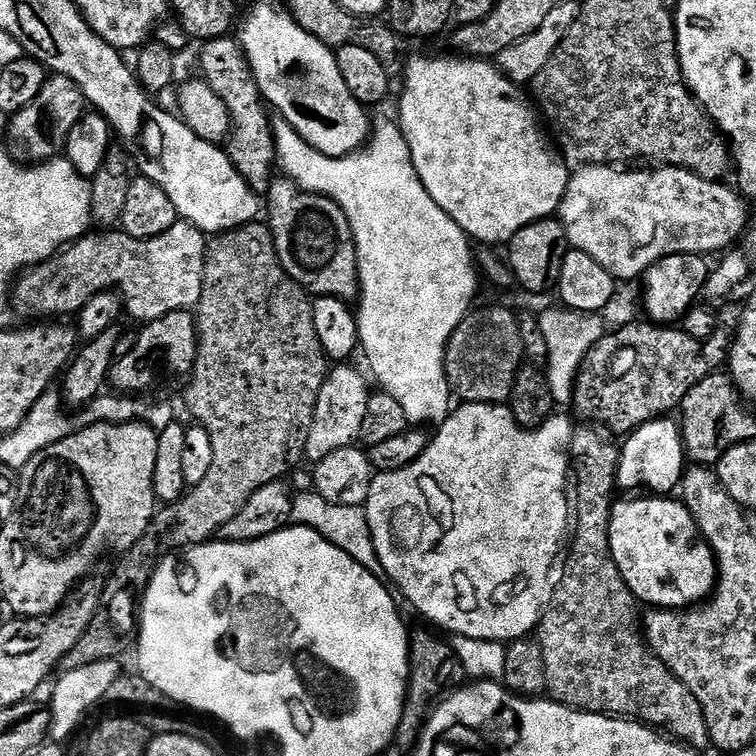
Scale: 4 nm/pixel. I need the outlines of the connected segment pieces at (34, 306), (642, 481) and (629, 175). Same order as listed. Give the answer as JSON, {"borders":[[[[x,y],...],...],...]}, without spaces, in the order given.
{"borders":[[[[177,222],[166,230],[166,234],[158,234],[149,240],[139,240],[128,236],[122,230],[108,230],[104,236],[85,234],[71,245],[54,256],[43,260],[34,268],[27,269],[15,281],[14,291],[10,300],[17,309],[21,308],[28,316],[44,316],[40,318],[64,318],[71,314],[79,314],[94,298],[94,294],[102,294],[115,290],[121,301],[125,313],[128,312],[139,322],[157,320],[166,314],[174,314],[185,310],[195,309],[200,302],[202,282],[204,281],[204,256],[208,252],[209,241],[205,233],[187,222]]],[[[661,418],[646,422],[623,441],[620,449],[620,465],[616,471],[616,482],[623,488],[649,488],[652,494],[672,494],[679,489],[686,471],[684,439],[680,436],[680,425],[675,419]]],[[[585,164],[583,166],[577,167],[575,171],[571,173],[568,177],[568,185],[566,186],[566,194],[562,198],[562,202],[560,203],[560,207],[558,209],[558,219],[561,224],[564,225],[564,234],[568,238],[569,245],[575,251],[585,252],[586,254],[590,254],[590,258],[594,258],[594,262],[598,262],[598,266],[602,266],[608,271],[609,274],[616,277],[617,281],[624,282],[624,280],[632,280],[635,278],[643,277],[643,274],[646,269],[650,266],[654,266],[654,262],[658,262],[662,258],[666,258],[667,256],[673,256],[674,254],[709,254],[708,252],[720,252],[723,253],[725,250],[731,249],[733,247],[734,242],[739,241],[741,237],[743,237],[750,219],[750,213],[748,213],[748,208],[744,203],[746,203],[745,197],[741,195],[739,191],[735,187],[727,188],[727,183],[717,182],[715,180],[707,180],[706,178],[702,178],[698,174],[694,174],[690,170],[686,170],[685,168],[670,168],[667,166],[648,166],[645,172],[624,172],[628,170],[621,170],[619,167],[610,165],[610,164]]]]}

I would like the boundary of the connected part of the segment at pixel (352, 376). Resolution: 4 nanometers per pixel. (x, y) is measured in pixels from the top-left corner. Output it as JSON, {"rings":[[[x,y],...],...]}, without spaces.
{"rings":[[[344,362],[333,367],[318,394],[314,418],[304,447],[304,456],[310,458],[309,461],[326,458],[326,454],[334,454],[334,450],[353,447],[360,440],[362,418],[366,418],[370,387],[368,388],[364,381],[363,374],[350,365],[351,363]]]}

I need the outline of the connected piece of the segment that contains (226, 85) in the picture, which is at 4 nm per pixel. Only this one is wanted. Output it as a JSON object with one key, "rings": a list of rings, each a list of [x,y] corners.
{"rings":[[[231,35],[219,36],[213,40],[203,41],[200,52],[200,72],[199,75],[210,86],[210,90],[214,90],[214,94],[218,94],[218,98],[222,98],[222,102],[226,102],[226,110],[232,119],[231,131],[226,141],[226,151],[232,159],[232,164],[238,170],[238,174],[242,174],[242,178],[247,182],[248,187],[257,194],[267,193],[268,187],[274,179],[274,169],[277,167],[276,158],[276,137],[272,134],[273,117],[268,117],[270,113],[269,105],[264,99],[264,95],[260,92],[258,82],[252,73],[252,67],[248,64],[248,59],[243,48],[240,47],[239,39],[233,38]]]}

